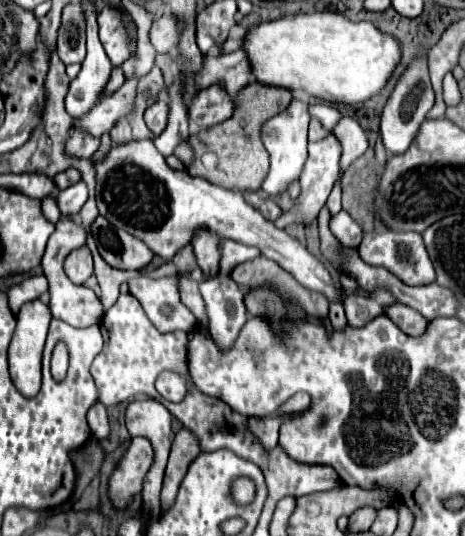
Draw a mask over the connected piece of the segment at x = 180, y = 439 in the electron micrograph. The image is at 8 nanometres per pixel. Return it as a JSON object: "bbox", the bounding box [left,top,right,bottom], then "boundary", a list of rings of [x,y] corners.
{"bbox":[161,428,199,510],"boundary":[[[181,428],[175,434],[171,456],[169,456],[169,464],[167,464],[167,472],[165,472],[165,484],[163,484],[163,492],[161,492],[161,508],[163,510],[165,510],[165,506],[171,506],[173,498],[177,496],[177,488],[179,488],[183,476],[187,474],[189,464],[197,456],[199,456],[197,438],[189,430]]]}

